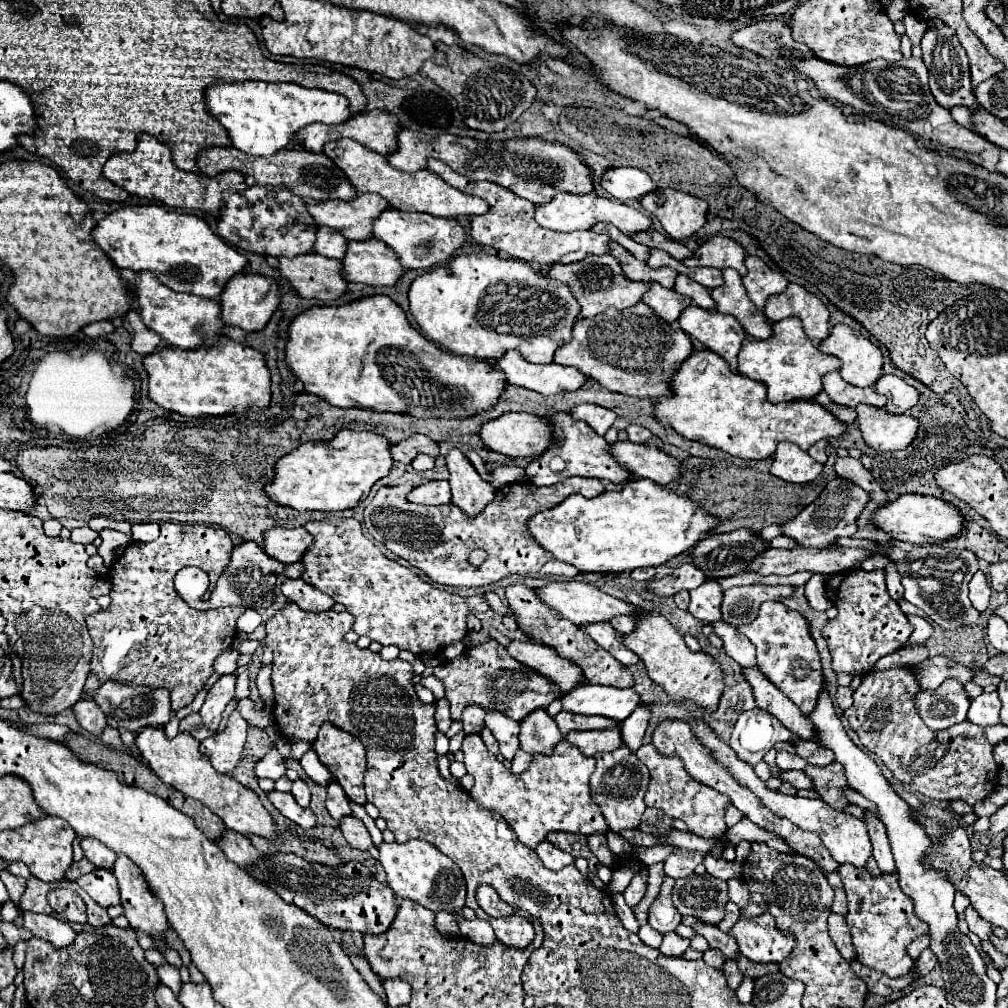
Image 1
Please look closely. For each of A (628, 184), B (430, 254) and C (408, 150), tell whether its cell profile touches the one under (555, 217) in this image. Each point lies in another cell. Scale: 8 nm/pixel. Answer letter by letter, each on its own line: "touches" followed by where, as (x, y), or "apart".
A: touches (617, 200)
B: apart
C: touches (564, 192)

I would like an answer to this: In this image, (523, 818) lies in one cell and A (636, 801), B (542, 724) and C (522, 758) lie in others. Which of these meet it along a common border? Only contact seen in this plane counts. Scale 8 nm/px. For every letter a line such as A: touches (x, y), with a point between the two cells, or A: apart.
A: touches (592, 798)
B: touches (551, 750)
C: touches (523, 770)

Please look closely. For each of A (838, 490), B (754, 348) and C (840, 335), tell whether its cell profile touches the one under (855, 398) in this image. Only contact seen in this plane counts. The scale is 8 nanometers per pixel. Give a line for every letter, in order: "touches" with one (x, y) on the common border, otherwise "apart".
A: apart
B: touches (824, 375)
C: touches (851, 382)

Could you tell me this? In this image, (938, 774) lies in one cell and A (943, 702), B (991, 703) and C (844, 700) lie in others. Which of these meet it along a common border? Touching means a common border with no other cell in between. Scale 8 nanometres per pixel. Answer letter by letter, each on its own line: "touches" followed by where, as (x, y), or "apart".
A: touches (924, 722)
B: touches (975, 723)
C: touches (853, 701)

